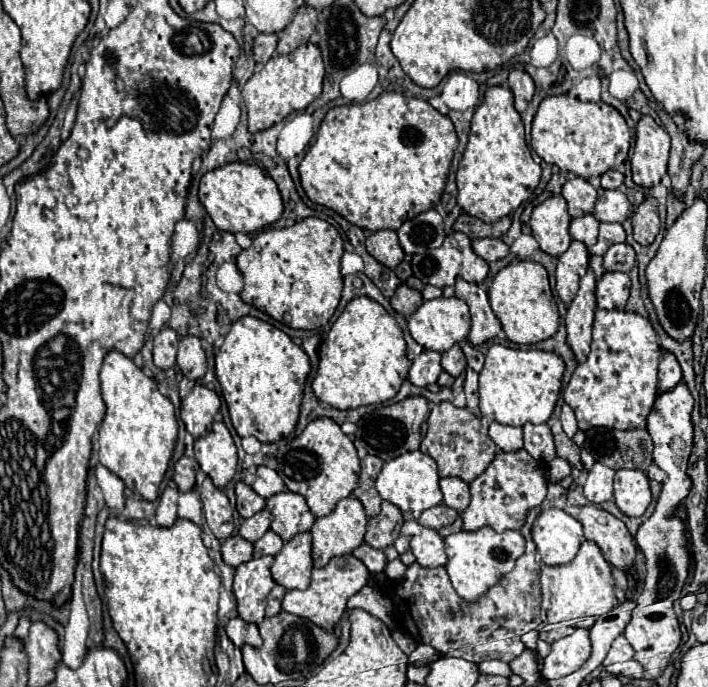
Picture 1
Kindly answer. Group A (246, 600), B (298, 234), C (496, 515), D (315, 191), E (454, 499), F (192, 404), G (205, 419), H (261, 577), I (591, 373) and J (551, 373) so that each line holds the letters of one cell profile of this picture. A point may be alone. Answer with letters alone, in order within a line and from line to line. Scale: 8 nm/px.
A H
B
C
D
E
F G
I
J

